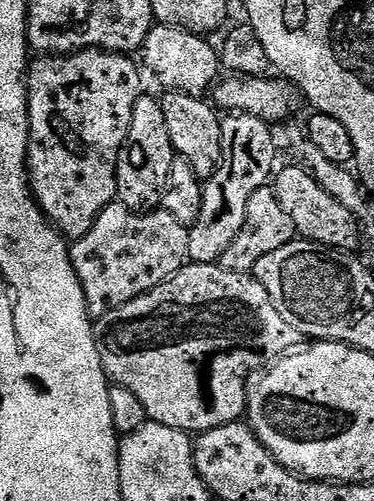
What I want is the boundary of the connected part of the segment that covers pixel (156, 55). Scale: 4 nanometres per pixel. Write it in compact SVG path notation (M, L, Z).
M156 23L149 30L141 49L142 63L155 75L160 89L184 92L190 96L206 97L214 89L221 76L221 65L216 45L210 39L174 28L168 24Z

